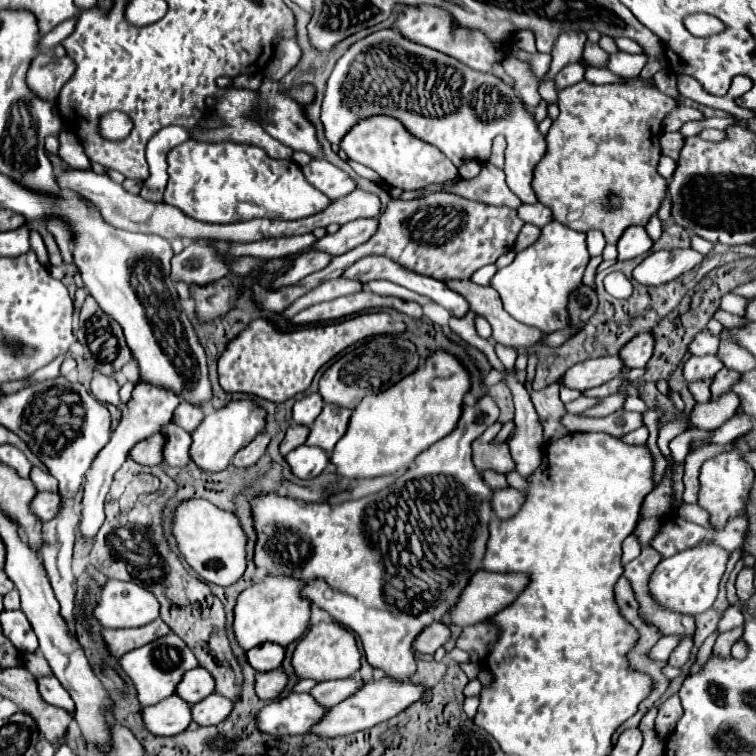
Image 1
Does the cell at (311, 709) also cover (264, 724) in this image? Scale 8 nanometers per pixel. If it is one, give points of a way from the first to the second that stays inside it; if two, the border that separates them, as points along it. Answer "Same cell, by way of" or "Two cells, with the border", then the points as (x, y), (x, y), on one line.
Same cell, by way of (290, 720)

